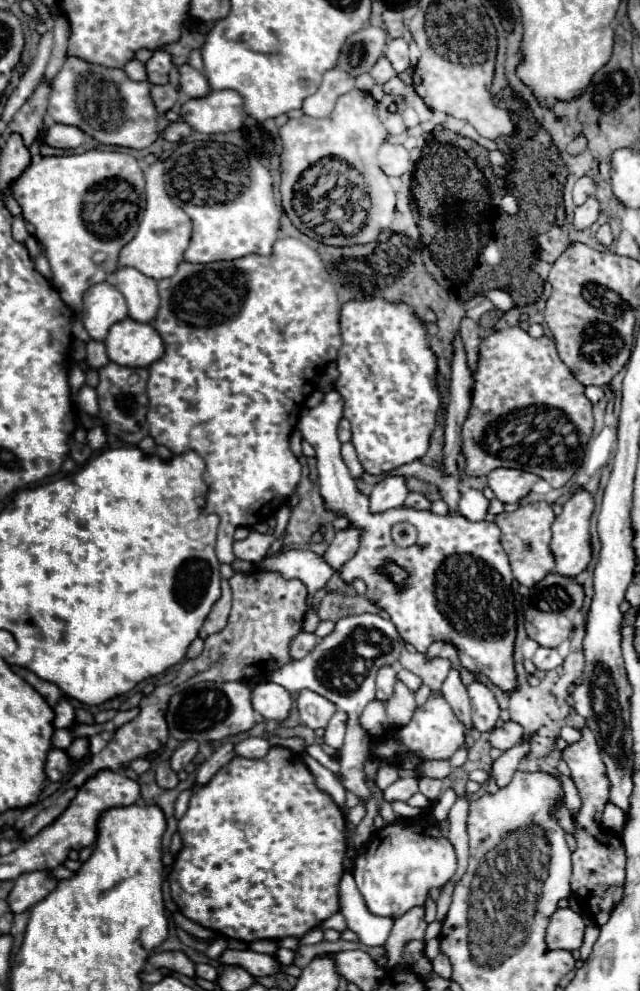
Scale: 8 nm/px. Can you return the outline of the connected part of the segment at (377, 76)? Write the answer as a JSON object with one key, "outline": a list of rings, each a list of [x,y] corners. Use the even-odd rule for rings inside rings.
{"outline":[[[379,57],[379,61],[377,61],[375,67],[371,69],[371,77],[373,77],[379,85],[383,85],[383,83],[389,81],[391,77],[395,77],[395,69],[391,67],[391,63],[389,63],[387,57]]]}

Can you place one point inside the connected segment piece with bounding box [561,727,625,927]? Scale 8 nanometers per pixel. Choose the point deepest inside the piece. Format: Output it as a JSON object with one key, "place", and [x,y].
{"place":[599,861]}

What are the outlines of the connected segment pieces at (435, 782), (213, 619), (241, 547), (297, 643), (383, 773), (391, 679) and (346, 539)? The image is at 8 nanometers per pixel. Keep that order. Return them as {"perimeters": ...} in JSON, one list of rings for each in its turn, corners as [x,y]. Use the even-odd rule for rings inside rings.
{"perimeters":[[[[421,779],[421,781],[419,781],[419,791],[421,791],[427,799],[431,799],[431,801],[437,801],[437,799],[439,799],[441,787],[443,787],[443,783],[441,783],[439,779]]],[[[223,579],[223,581],[221,581],[221,597],[219,597],[217,603],[213,605],[211,613],[207,615],[207,619],[205,619],[205,623],[203,623],[201,631],[199,631],[199,637],[205,639],[207,635],[221,631],[221,629],[227,625],[229,611],[231,611],[231,589],[229,589],[227,579]]],[[[251,531],[247,539],[233,543],[233,551],[235,551],[237,559],[259,563],[259,561],[265,559],[265,553],[267,553],[267,549],[271,547],[273,541],[275,541],[273,535],[263,535],[263,533]]],[[[301,631],[293,641],[291,641],[291,647],[289,647],[289,651],[291,651],[291,659],[295,661],[295,659],[303,659],[315,645],[317,645],[317,637],[313,635],[313,633],[307,633],[307,631]]],[[[383,765],[383,767],[379,769],[379,775],[377,775],[377,785],[379,785],[381,789],[385,789],[385,787],[389,787],[391,783],[395,783],[397,779],[399,779],[397,767],[395,767],[395,765]]],[[[391,665],[381,667],[381,669],[379,669],[379,675],[377,675],[377,699],[387,701],[387,699],[393,695],[395,681],[397,681],[397,671],[395,671],[395,667],[391,667]]],[[[341,529],[335,533],[335,539],[323,553],[323,559],[331,565],[333,571],[339,571],[347,559],[351,559],[359,547],[359,531],[357,529]]]]}

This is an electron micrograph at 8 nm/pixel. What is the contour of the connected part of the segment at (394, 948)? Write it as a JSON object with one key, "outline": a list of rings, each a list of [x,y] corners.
{"outline":[[[413,907],[399,919],[395,919],[395,925],[391,929],[391,935],[385,943],[387,957],[389,957],[389,969],[401,971],[407,967],[403,959],[403,945],[411,939],[423,939],[427,921],[425,921],[425,907]]]}

